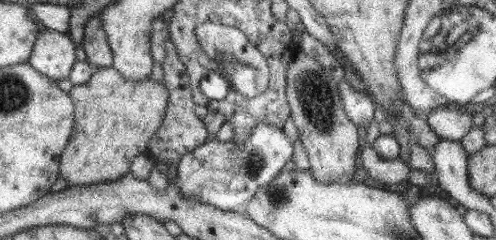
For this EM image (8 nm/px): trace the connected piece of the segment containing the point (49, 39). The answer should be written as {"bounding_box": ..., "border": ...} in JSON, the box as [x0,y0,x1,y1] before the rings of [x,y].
{"bounding_box":[28,29,74,79],"border":[[[51,29],[38,32],[28,64],[48,79],[67,79],[74,59],[74,45],[67,34]]]}

